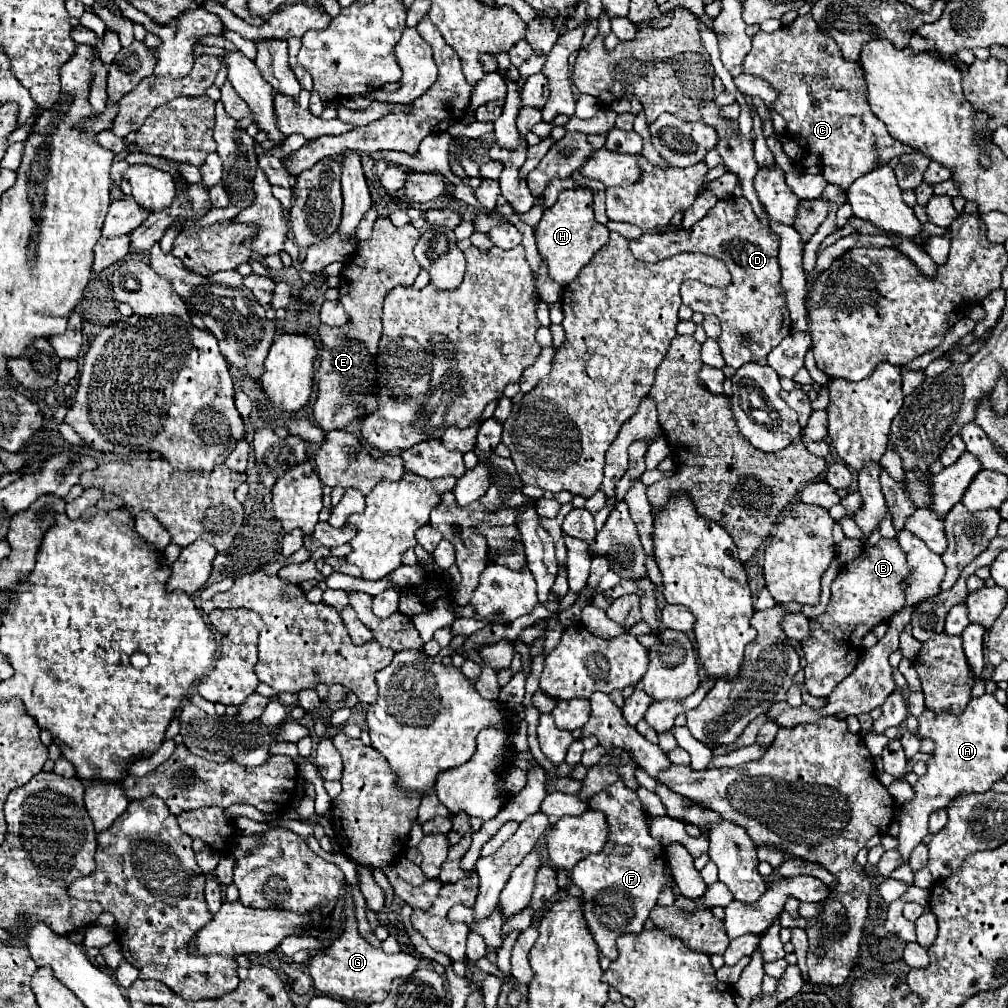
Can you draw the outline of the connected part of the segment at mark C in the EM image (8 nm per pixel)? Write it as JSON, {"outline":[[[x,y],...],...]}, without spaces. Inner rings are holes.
{"outline":[[[810,14],[798,16],[790,26],[782,26],[778,32],[766,34],[758,32],[752,36],[752,50],[744,58],[744,72],[764,78],[774,90],[778,90],[778,98],[774,102],[774,110],[786,120],[786,134],[802,146],[802,150],[808,150],[820,158],[822,174],[826,182],[840,186],[846,190],[856,178],[864,176],[874,168],[876,162],[890,162],[890,158],[910,152],[912,148],[894,140],[886,126],[872,114],[868,102],[866,102],[866,80],[860,82],[860,64],[846,60],[838,46],[824,36],[814,18]]]}

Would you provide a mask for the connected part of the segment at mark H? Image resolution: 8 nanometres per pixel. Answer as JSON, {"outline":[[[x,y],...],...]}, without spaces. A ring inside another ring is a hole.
{"outline":[[[590,188],[562,190],[554,206],[544,210],[542,220],[534,228],[538,254],[546,262],[548,276],[560,286],[568,286],[574,278],[578,278],[582,266],[586,266],[590,258],[608,242],[608,234],[608,228],[594,220]]]}

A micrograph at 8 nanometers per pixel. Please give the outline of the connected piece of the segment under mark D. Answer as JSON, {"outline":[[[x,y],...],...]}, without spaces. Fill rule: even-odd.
{"outline":[[[744,196],[736,198],[726,198],[726,200],[718,200],[716,206],[700,220],[696,222],[692,228],[688,230],[676,230],[676,232],[664,232],[664,234],[642,234],[638,240],[630,242],[630,250],[634,254],[634,258],[644,260],[644,262],[658,262],[664,258],[670,258],[674,254],[682,254],[682,252],[702,252],[702,254],[710,254],[718,260],[722,260],[726,264],[726,268],[732,274],[732,284],[724,290],[708,286],[708,284],[700,284],[698,280],[688,280],[680,286],[680,296],[682,302],[686,306],[690,306],[694,312],[702,312],[702,314],[714,314],[720,320],[722,326],[722,334],[718,338],[724,362],[732,368],[740,368],[748,362],[758,362],[758,364],[766,364],[766,356],[772,348],[776,348],[788,334],[790,334],[790,316],[788,316],[788,306],[784,302],[782,290],[780,290],[780,264],[778,264],[778,234],[774,234],[772,230],[766,230],[754,210],[750,210],[750,202],[746,202]],[[746,334],[750,336],[750,344],[744,346],[740,344],[740,336]]]}

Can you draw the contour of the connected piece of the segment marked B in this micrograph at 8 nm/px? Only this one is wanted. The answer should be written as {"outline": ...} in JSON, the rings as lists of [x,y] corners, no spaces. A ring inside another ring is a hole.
{"outline":[[[882,538],[868,554],[842,566],[832,582],[832,596],[822,616],[810,620],[810,640],[802,642],[806,658],[806,690],[812,696],[830,694],[858,664],[862,656],[862,636],[874,626],[886,622],[892,612],[904,606],[902,582],[910,574],[906,554],[902,554],[896,540]]]}

